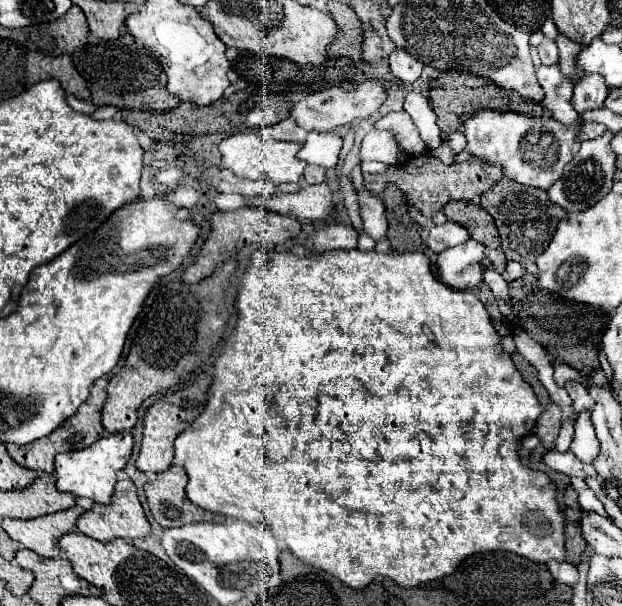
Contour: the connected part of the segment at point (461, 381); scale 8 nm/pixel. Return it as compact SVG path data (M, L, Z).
M262 250L252 254L247 272L239 282L239 320L233 336L215 362L209 402L193 426L175 440L175 458L189 476L187 498L209 512L269 528L277 542L299 560L325 570L355 590L363 590L375 576L385 576L401 588L419 588L421 584L451 576L465 558L481 552L505 550L537 564L563 560L565 514L555 498L557 488L545 472L523 466L517 452L519 440L535 428L541 406L533 388L521 378L511 356L503 352L501 336L493 328L491 316L481 300L471 292L453 290L439 282L431 274L429 258L419 252L379 254L331 250L315 258L273 252L267 264L263 264L261 255Z

